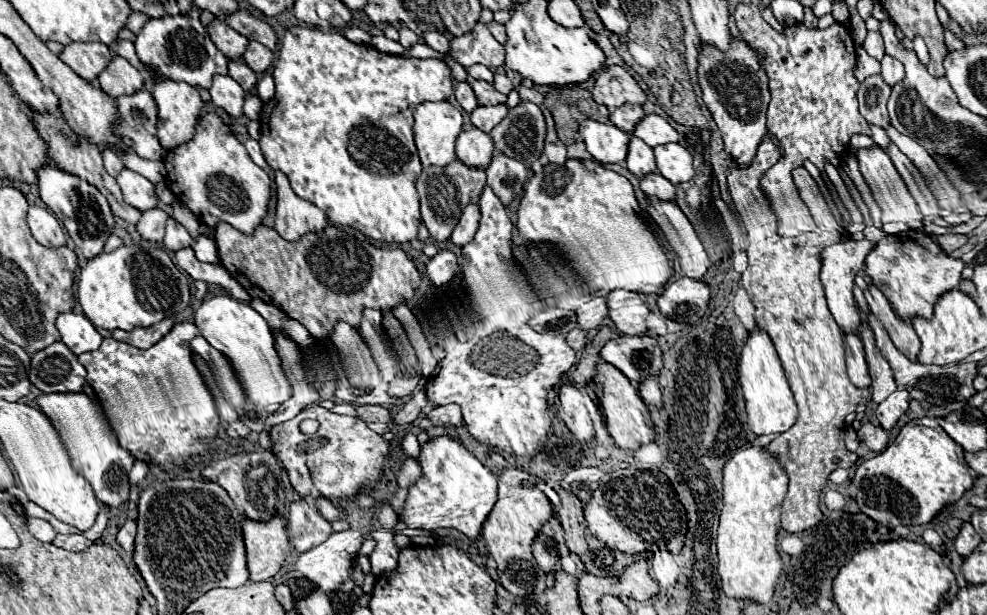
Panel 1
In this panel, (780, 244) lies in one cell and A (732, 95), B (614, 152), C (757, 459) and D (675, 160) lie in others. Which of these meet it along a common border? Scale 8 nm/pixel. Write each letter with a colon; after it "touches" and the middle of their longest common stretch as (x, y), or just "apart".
A: touches (752, 159)
B: apart
C: touches (787, 482)
D: apart

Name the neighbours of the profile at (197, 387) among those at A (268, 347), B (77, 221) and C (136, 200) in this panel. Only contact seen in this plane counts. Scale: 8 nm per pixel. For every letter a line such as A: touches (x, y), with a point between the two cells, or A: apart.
A: touches (197, 327)
B: apart
C: apart

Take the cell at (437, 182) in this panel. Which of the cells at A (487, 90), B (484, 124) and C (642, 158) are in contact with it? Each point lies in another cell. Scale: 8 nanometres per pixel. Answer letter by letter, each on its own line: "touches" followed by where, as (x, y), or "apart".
A: apart
B: apart
C: apart

